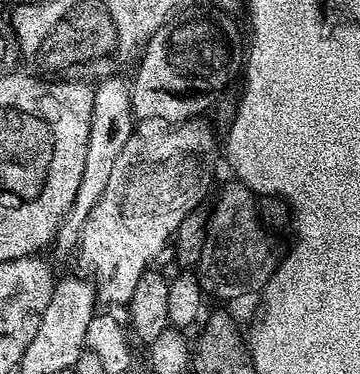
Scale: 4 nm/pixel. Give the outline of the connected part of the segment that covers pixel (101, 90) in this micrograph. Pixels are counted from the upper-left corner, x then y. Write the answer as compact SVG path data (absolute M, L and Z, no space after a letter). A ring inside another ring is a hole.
M121 75L108 76L105 80L97 81L94 88L92 102L92 130L88 130L88 154L84 158L84 175L80 178L80 190L76 190L76 198L68 210L68 214L58 227L56 245L58 252L66 256L70 251L77 249L78 239L82 233L84 222L88 214L92 214L92 206L100 202L100 194L104 194L104 186L112 174L112 165L116 158L120 158L120 150L128 142L128 138L136 131L136 117L132 110L132 94L130 80Z

